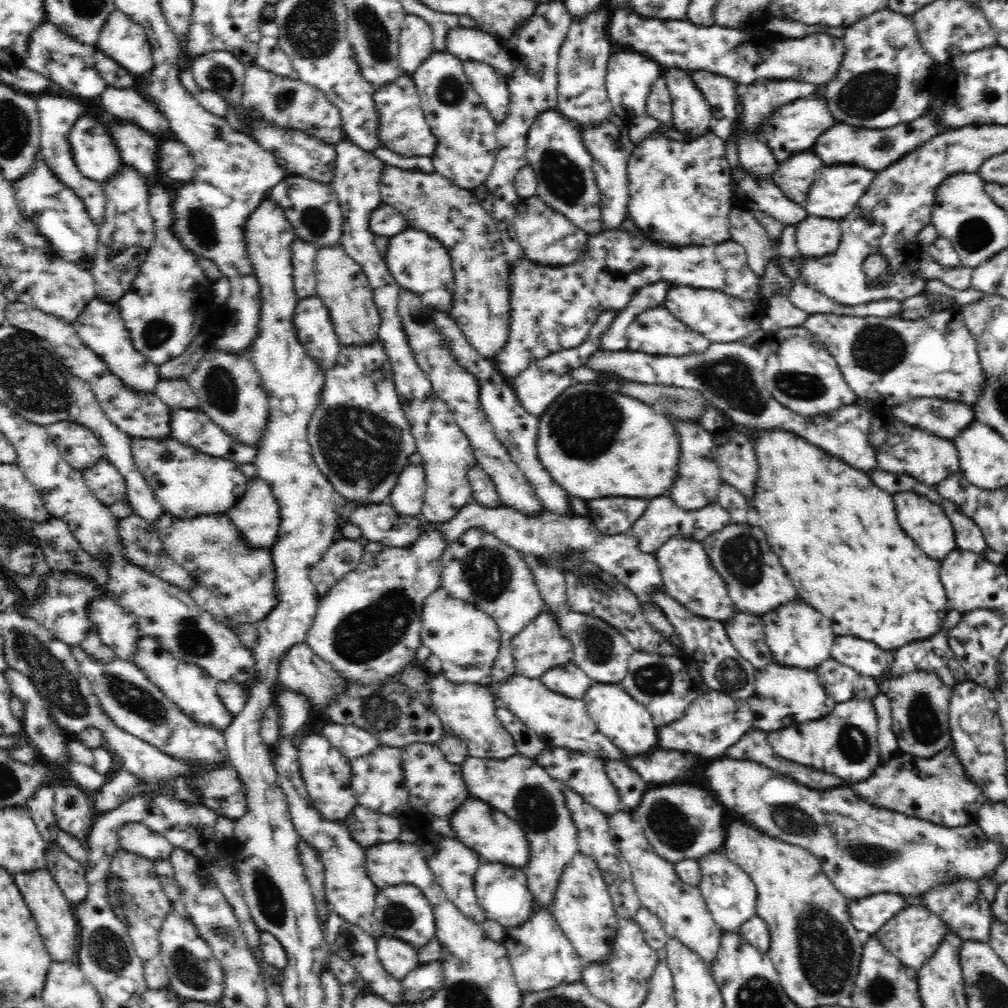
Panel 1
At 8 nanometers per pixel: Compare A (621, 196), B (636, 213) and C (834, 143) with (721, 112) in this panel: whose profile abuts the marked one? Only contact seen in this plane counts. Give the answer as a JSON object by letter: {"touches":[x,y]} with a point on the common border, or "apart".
{"A":"apart","B":{"touches":[726,147]},"C":"apart"}

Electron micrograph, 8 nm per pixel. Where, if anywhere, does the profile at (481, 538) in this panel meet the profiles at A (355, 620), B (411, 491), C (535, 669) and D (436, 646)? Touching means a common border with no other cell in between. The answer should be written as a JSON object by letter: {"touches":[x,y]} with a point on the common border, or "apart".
{"A":{"touches":[443,565]},"B":"apart","C":{"touches":[528,623]},"D":{"touches":[474,606]}}

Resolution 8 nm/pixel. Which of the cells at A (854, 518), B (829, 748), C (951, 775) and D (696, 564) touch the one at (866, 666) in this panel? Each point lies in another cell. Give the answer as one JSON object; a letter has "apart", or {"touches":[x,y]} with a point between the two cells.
{"A":{"touches":[863,640]},"B":"apart","C":"apart","D":"apart"}

